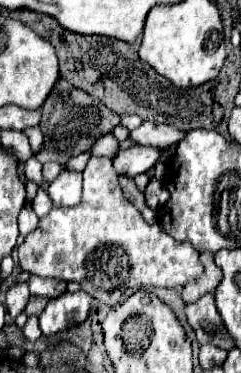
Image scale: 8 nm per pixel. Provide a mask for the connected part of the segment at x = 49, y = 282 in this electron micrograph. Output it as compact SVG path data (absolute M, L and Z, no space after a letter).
M30 276L30 294L34 296L44 296L48 300L62 296L66 292L66 282L56 280L56 278L42 278L42 276Z

